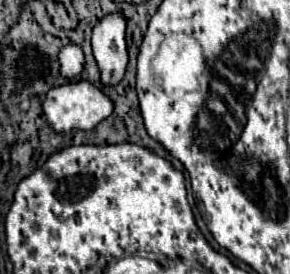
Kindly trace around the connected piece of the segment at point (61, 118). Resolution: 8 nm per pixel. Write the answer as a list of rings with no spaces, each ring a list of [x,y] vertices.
[[[85,80],[51,88],[43,102],[43,116],[47,120],[47,126],[59,134],[67,134],[75,130],[93,130],[109,114],[111,114],[111,100],[99,88],[95,88]]]

